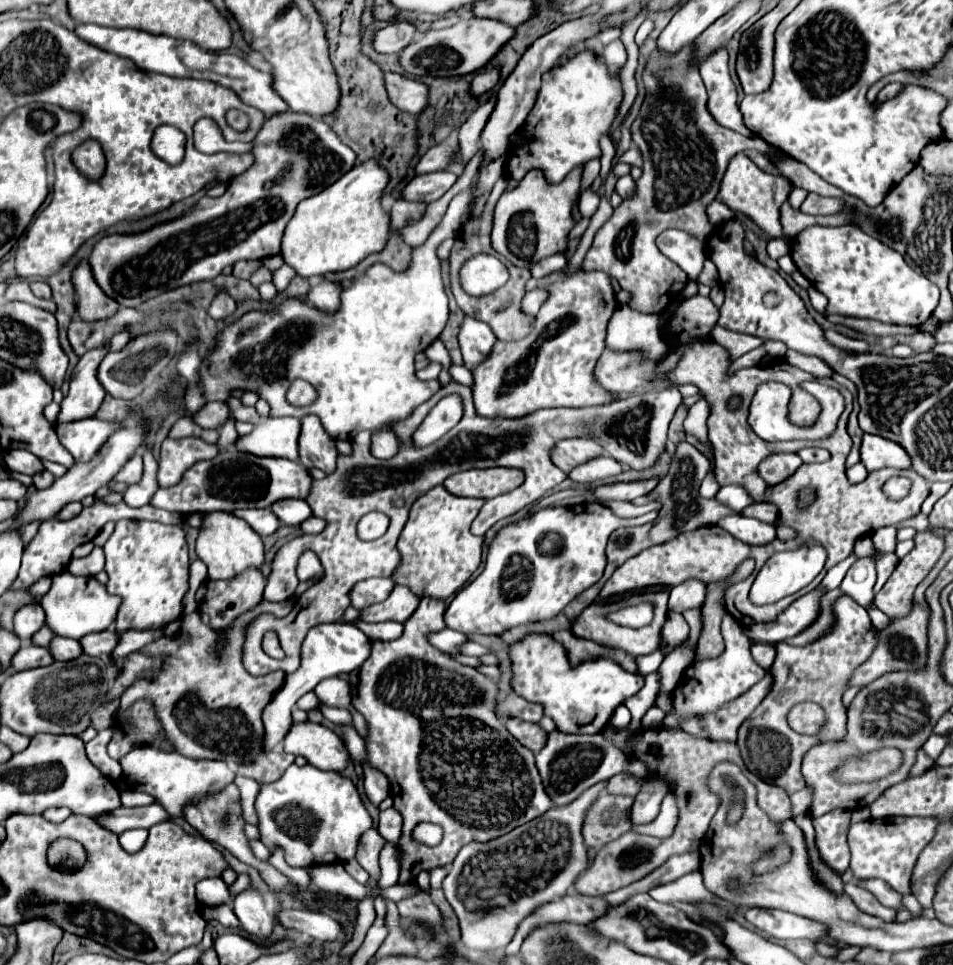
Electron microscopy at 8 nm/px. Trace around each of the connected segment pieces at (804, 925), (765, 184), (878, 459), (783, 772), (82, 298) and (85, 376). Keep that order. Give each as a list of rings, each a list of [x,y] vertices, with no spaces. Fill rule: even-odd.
[[[751,908],[745,912],[745,918],[773,938],[809,938],[817,942],[819,938],[827,936],[825,926],[821,926],[819,922],[801,918],[797,914],[783,912],[783,910]]]
[[[737,154],[731,158],[727,172],[721,180],[721,188],[717,194],[717,200],[727,204],[731,210],[747,214],[755,224],[765,230],[771,238],[785,238],[781,234],[781,222],[779,222],[779,208],[787,200],[787,194],[791,190],[791,182],[785,176],[773,176],[763,172],[759,166],[755,166],[745,154]]]
[[[863,434],[860,447],[860,461],[869,472],[891,466],[891,468],[911,468],[909,454],[893,440],[877,434]]]
[[[841,596],[833,604],[833,626],[819,640],[805,646],[777,644],[777,658],[773,664],[773,688],[763,698],[763,702],[753,710],[753,714],[741,724],[737,744],[741,748],[741,758],[745,766],[761,776],[769,784],[785,788],[787,794],[805,788],[805,778],[801,774],[801,760],[807,750],[821,742],[837,742],[847,734],[847,710],[841,704],[841,694],[847,690],[845,678],[867,660],[873,650],[873,638],[877,630],[863,606],[859,606],[851,596]],[[799,702],[815,702],[825,712],[825,724],[819,734],[799,734],[787,724],[789,710]]]
[[[81,260],[77,264],[71,274],[71,282],[75,290],[75,312],[81,320],[107,318],[113,314],[113,310],[117,310],[119,304],[97,286],[87,260]]]
[[[99,346],[79,358],[79,364],[73,368],[71,374],[69,394],[61,402],[59,422],[81,420],[95,414],[105,396],[105,390],[97,378],[97,368],[107,352],[107,346]]]

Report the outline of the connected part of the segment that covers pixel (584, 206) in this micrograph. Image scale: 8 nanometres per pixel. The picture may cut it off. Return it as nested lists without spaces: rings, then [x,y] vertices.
[[[585,190],[583,196],[581,196],[581,202],[579,202],[581,216],[591,218],[597,212],[597,206],[599,206],[599,196],[595,192],[591,192],[591,190]]]

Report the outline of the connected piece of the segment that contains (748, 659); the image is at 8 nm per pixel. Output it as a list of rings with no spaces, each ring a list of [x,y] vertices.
[[[729,613],[723,617],[721,633],[725,642],[725,652],[721,654],[721,658],[705,660],[705,662],[693,662],[685,670],[681,684],[673,692],[673,712],[667,714],[663,720],[663,724],[667,728],[681,728],[679,722],[687,716],[699,716],[699,714],[715,712],[721,704],[741,696],[753,684],[757,684],[757,680],[763,678],[765,670],[751,656],[751,640],[741,632],[738,621],[730,618]]]

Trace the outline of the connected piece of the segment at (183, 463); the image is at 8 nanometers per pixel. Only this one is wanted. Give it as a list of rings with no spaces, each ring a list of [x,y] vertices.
[[[179,438],[179,440],[163,440],[161,444],[161,458],[159,458],[159,486],[173,486],[181,480],[181,474],[193,466],[197,460],[215,458],[217,448],[207,444],[201,438]]]

